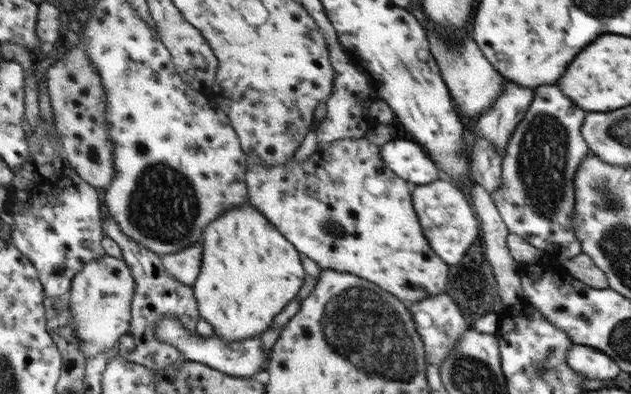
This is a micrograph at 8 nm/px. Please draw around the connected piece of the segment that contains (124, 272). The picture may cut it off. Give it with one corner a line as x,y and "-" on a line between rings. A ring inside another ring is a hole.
109,254
92,260
76,276
69,300
73,302
85,354
90,359
114,349
125,334
132,330
136,290
136,277
127,260

